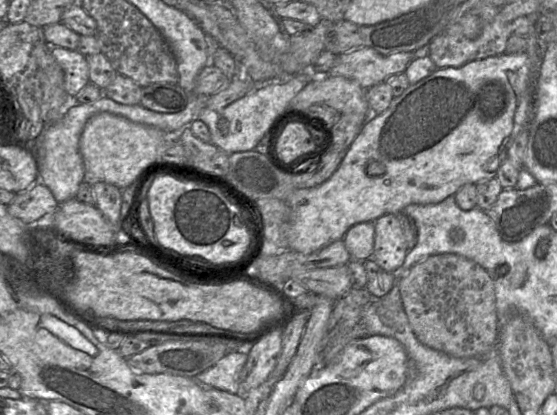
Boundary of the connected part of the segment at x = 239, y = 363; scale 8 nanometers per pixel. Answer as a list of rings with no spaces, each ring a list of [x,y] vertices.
[[[230,352],[214,366],[197,375],[196,380],[219,390],[240,394],[239,375],[247,359],[246,353]]]

